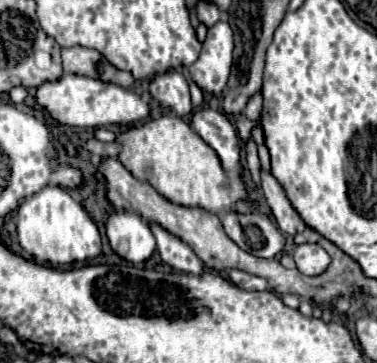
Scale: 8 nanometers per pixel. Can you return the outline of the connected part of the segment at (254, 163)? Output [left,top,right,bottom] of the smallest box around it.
[246,137,260,185]

